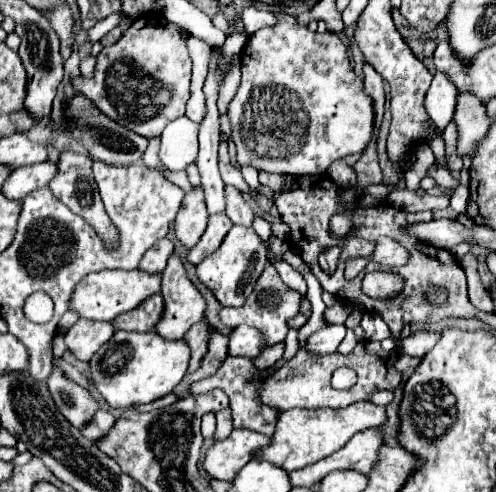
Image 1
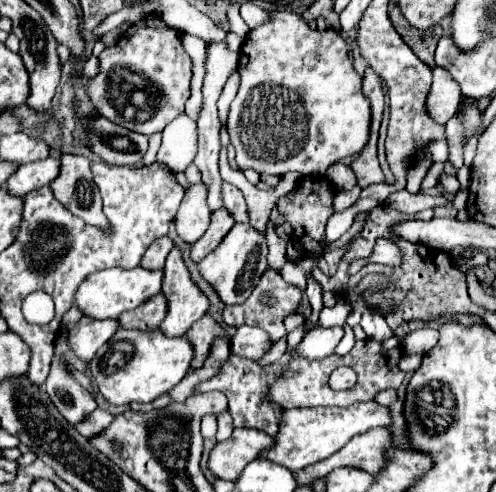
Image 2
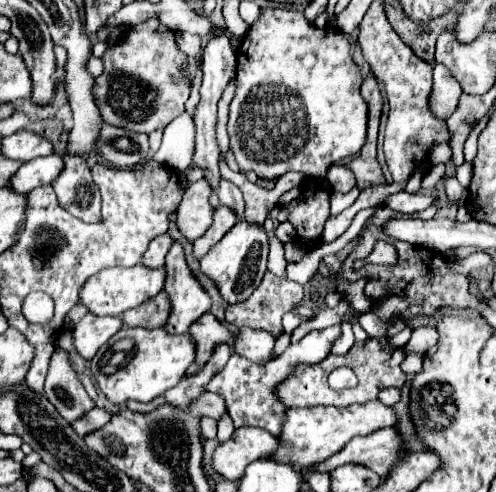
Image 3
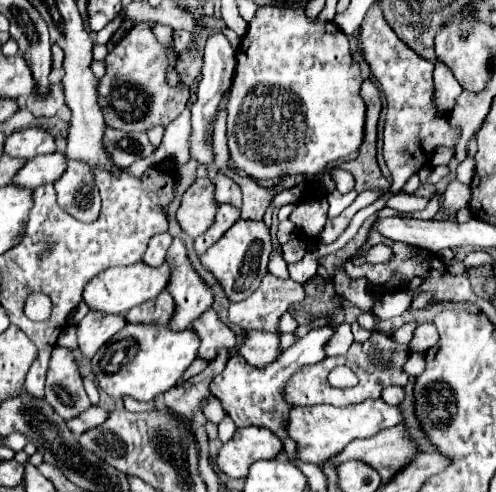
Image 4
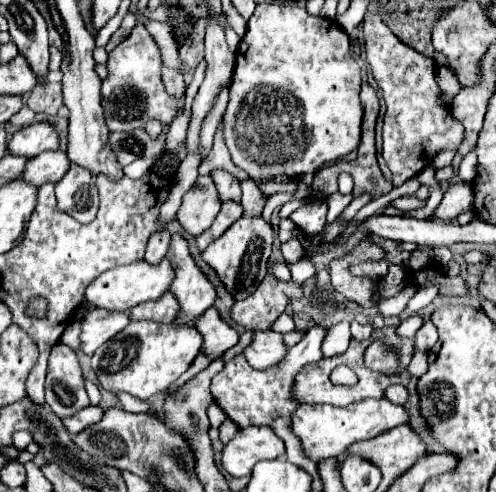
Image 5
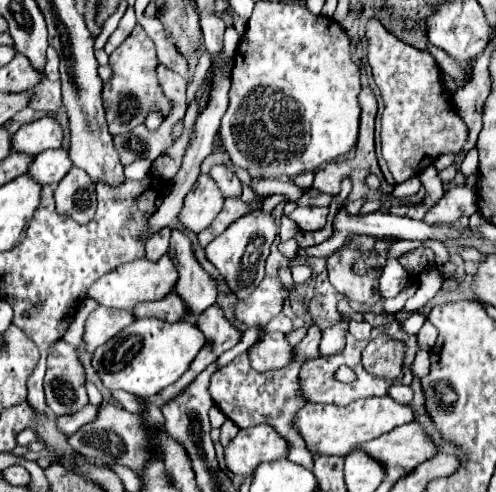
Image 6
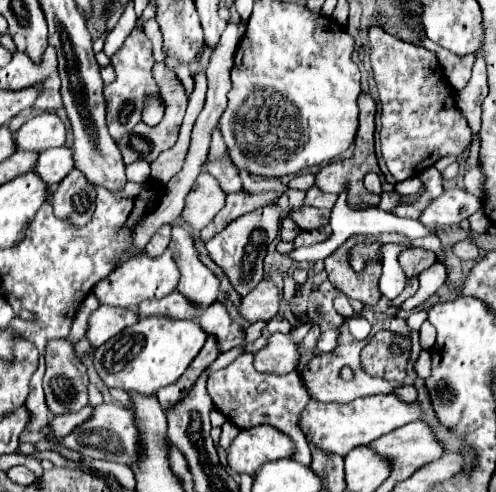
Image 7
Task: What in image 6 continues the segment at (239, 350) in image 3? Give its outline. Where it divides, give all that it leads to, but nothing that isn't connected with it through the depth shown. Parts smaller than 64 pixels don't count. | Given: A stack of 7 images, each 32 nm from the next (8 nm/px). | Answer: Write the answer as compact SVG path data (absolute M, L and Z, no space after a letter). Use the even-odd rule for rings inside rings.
M268 332L260 334L260 342L248 350L248 356L252 360L252 368L258 372L284 370L292 364L294 348L282 332Z

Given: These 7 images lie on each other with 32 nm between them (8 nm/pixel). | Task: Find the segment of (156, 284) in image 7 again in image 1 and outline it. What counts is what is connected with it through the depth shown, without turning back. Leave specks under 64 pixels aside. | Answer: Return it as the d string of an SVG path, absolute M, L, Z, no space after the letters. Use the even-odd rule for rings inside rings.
M100 270L88 274L72 294L72 306L82 318L88 320L114 320L118 314L128 312L142 304L148 296L160 292L160 274L136 270Z

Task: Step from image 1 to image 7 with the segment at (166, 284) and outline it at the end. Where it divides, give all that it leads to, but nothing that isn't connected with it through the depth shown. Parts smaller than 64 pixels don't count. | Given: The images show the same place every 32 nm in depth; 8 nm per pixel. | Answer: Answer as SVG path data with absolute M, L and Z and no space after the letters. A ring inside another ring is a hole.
M178 224L172 226L170 250L174 252L174 260L182 274L178 290L188 300L192 300L192 304L200 308L210 306L218 296L220 280L198 258L198 250L194 248L194 238L186 228Z

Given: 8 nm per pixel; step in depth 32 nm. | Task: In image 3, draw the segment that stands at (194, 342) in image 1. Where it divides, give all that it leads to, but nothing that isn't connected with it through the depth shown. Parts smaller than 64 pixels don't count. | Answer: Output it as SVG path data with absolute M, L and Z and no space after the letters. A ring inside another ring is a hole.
M206 312L204 316L200 316L200 320L196 320L196 324L192 324L192 328L188 330L194 340L196 340L196 360L198 362L208 362L216 344L228 344L232 348L232 340L234 334L212 314Z

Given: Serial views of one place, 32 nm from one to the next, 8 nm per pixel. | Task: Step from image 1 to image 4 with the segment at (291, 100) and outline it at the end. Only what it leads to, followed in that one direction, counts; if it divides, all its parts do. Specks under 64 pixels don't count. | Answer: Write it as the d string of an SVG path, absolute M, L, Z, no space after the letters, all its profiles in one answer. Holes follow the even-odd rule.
M260 6L256 16L250 20L248 30L240 42L240 48L236 54L236 72L234 72L234 80L232 80L232 88L230 88L230 100L226 106L228 108L228 132L226 132L226 136L228 136L228 148L230 148L230 156L232 156L234 164L240 170L244 170L248 176L252 176L254 180L260 182L260 180L274 180L274 178L286 176L286 174L318 176L330 164L356 152L362 144L362 138L364 138L364 112L366 112L366 106L360 98L360 84L362 84L360 66L352 60L348 36L334 22L320 22L318 18L308 18L304 8Z

